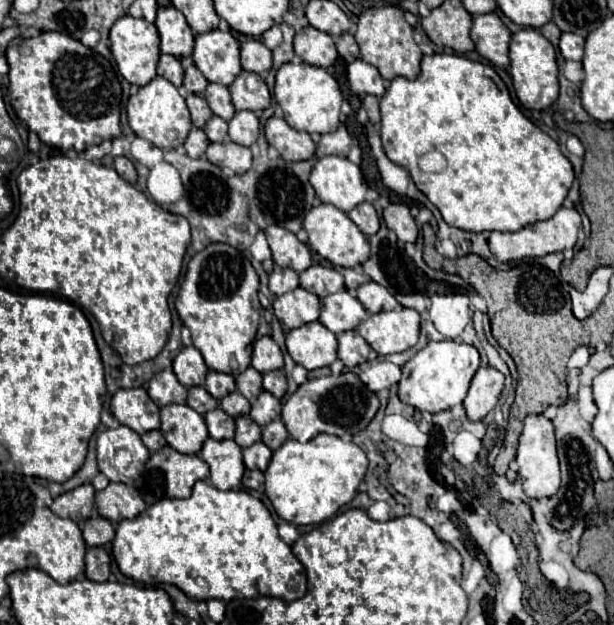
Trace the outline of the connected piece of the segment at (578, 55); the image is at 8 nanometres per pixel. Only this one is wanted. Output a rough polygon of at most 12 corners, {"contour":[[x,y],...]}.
{"contour":[[561,34],[559,50],[565,60],[583,58],[583,36]]}

